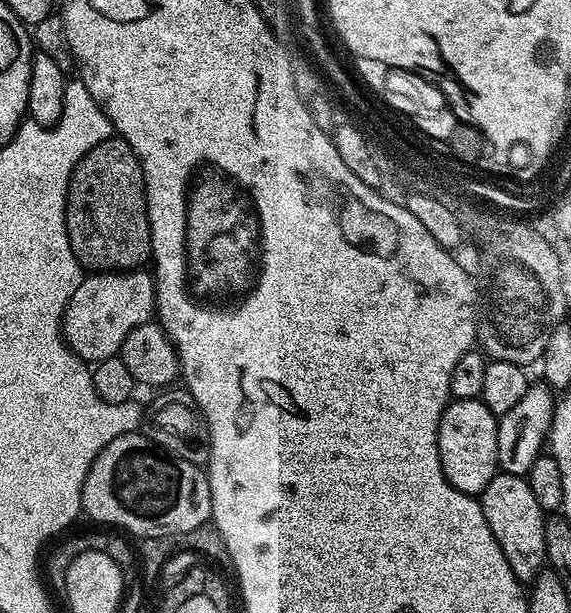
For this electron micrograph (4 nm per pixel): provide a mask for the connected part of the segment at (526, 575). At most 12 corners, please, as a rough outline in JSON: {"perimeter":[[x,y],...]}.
{"perimeter":[[497,472],[478,500],[517,581],[548,560],[527,476]]}

